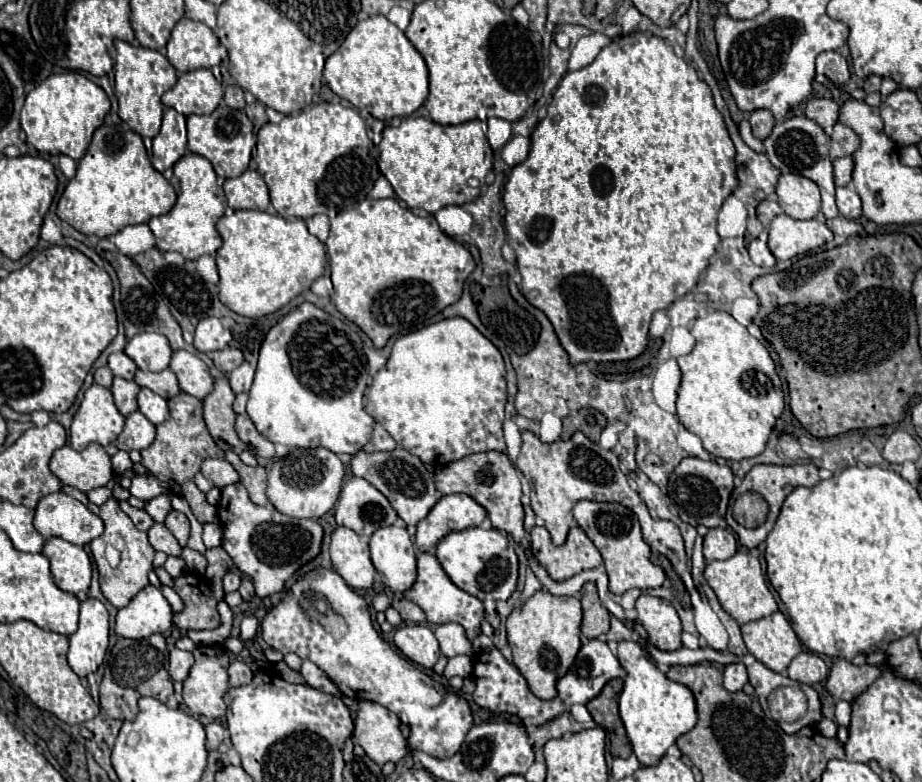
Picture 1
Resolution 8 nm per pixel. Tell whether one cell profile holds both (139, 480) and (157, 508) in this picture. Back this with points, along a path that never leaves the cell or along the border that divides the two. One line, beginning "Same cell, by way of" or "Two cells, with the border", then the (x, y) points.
Two cells, with the border (146, 502), (151, 501), (152, 499), (154, 499), (154, 497), (157, 497), (162, 493), (170, 492)

